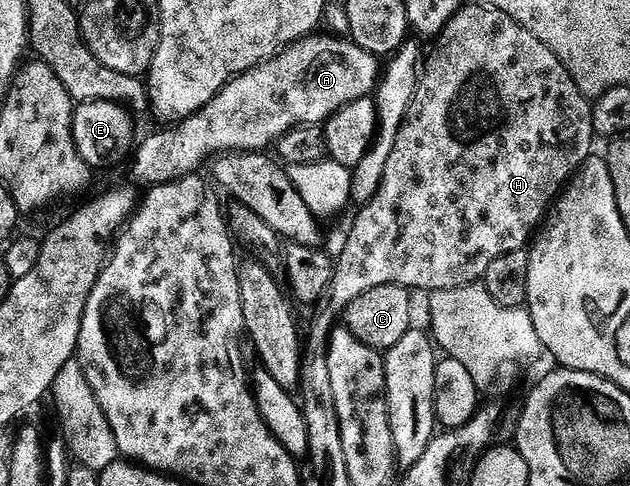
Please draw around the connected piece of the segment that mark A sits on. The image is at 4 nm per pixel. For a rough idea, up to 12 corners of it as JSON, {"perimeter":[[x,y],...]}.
{"perimeter":[[302,38],[135,149],[150,186],[371,97],[379,59]]}

